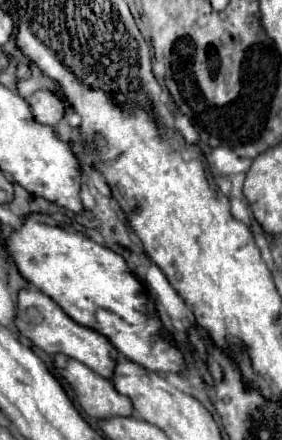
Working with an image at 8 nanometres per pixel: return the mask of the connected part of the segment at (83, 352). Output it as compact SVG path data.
M32 287L22 289L18 295L16 327L22 335L26 335L42 351L46 351L50 355L64 353L64 355L84 363L86 367L90 367L92 371L96 371L104 379L112 379L112 373L114 373L114 367L118 361L118 351L114 349L114 345L102 333L72 321L48 295L40 293Z

